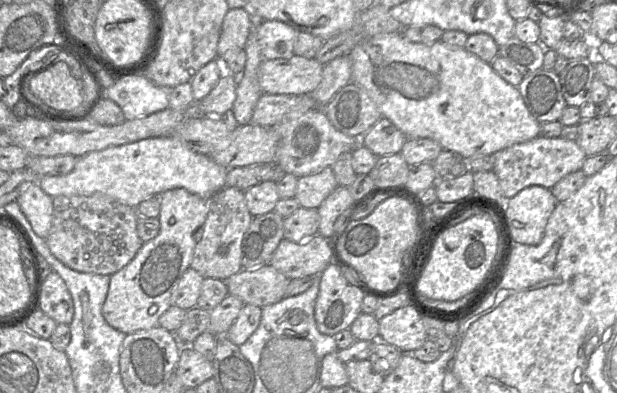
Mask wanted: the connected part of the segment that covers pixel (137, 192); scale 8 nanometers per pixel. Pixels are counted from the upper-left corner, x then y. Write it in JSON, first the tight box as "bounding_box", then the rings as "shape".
{"bounding_box":[38,136,228,208],"shape":[[[159,136],[89,152],[78,157],[70,173],[42,177],[38,185],[51,197],[103,193],[136,208],[147,198],[160,196],[174,188],[184,188],[192,194],[210,199],[226,186],[227,173],[228,169],[217,164],[209,155],[192,150],[178,137]]]}

